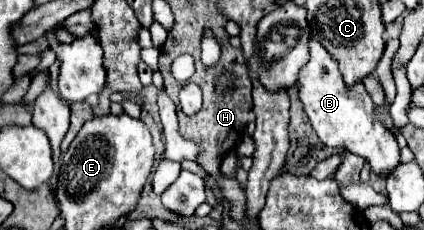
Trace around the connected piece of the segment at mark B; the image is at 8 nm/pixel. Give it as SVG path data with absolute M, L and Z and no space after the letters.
M310 41L310 61L300 71L298 95L304 103L304 111L310 117L316 135L326 147L340 147L350 153L362 155L364 159L368 159L372 171L378 175L388 175L400 163L398 143L376 117L374 103L366 93L362 81L348 87L342 79L338 63L318 41Z

